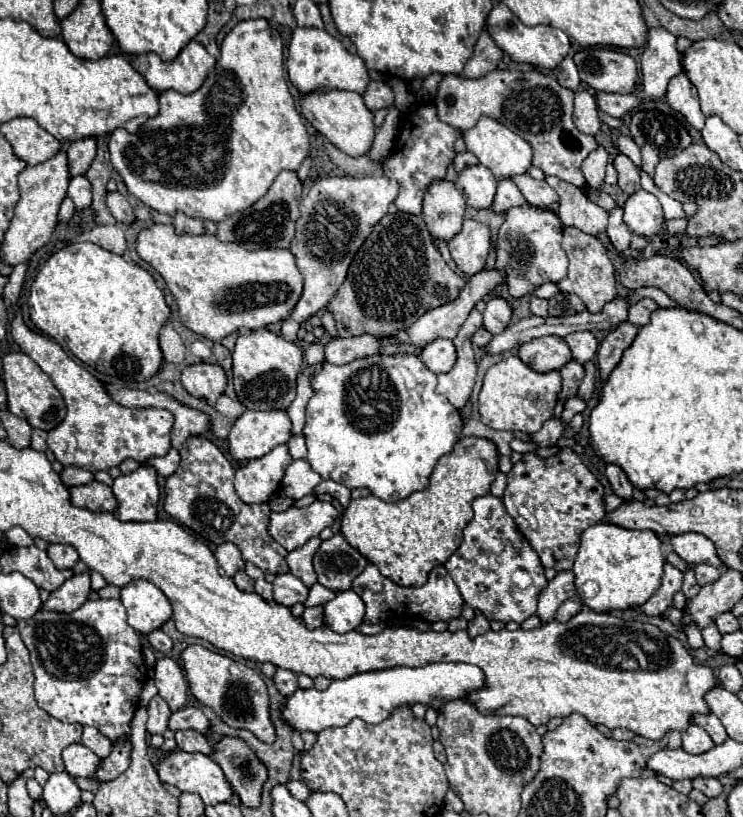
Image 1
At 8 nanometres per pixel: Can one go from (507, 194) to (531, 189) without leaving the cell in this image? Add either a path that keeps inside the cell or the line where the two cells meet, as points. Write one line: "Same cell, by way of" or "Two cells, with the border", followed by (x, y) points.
Two cells, with the border (512, 178), (514, 180), (514, 183), (516, 183), (518, 189), (522, 192), (522, 195), (526, 198), (526, 201), (529, 204)

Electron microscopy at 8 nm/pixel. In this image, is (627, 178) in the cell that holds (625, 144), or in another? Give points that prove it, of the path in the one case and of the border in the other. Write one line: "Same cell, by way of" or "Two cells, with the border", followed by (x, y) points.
Two cells, with the border (619, 152), (622, 152), (624, 155), (627, 155), (639, 168), (641, 168)

